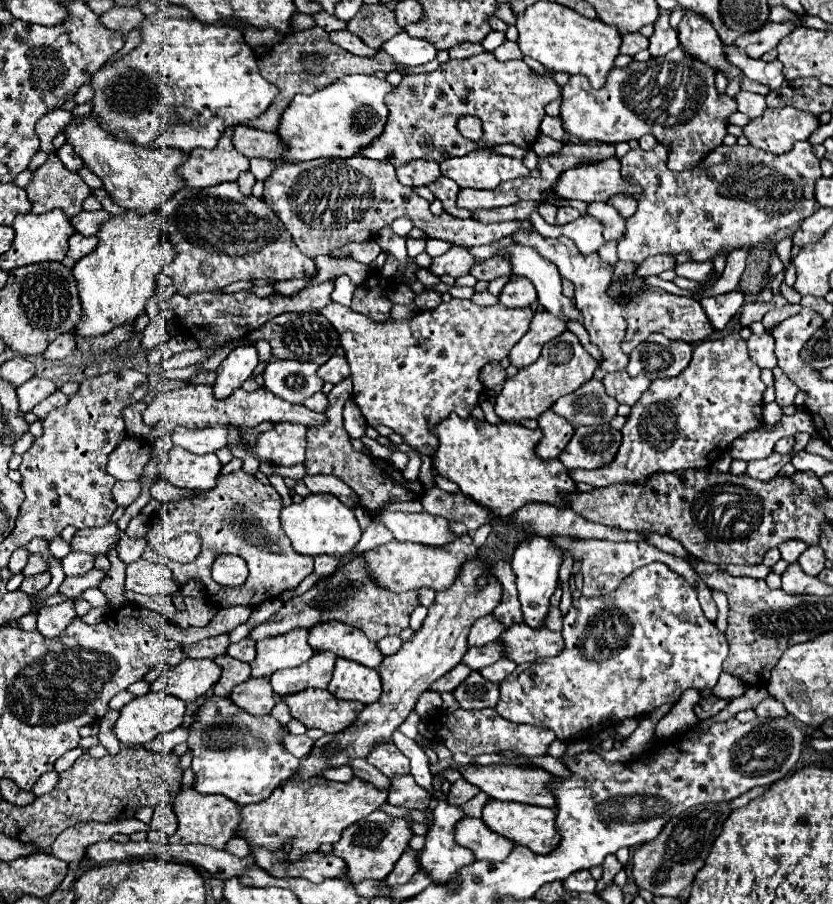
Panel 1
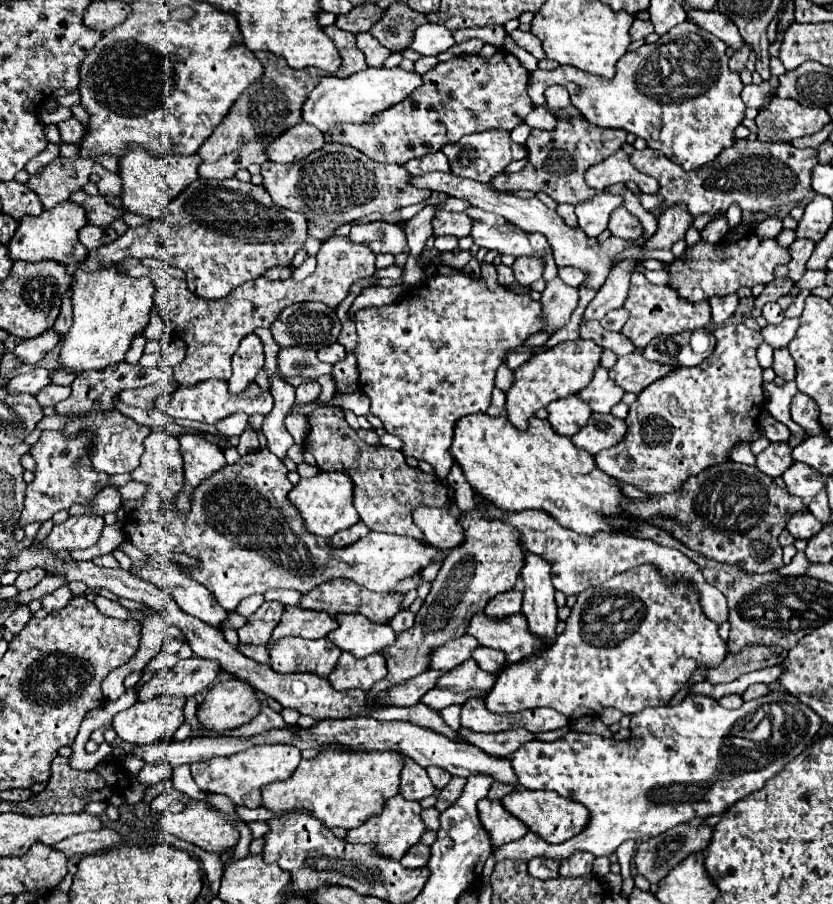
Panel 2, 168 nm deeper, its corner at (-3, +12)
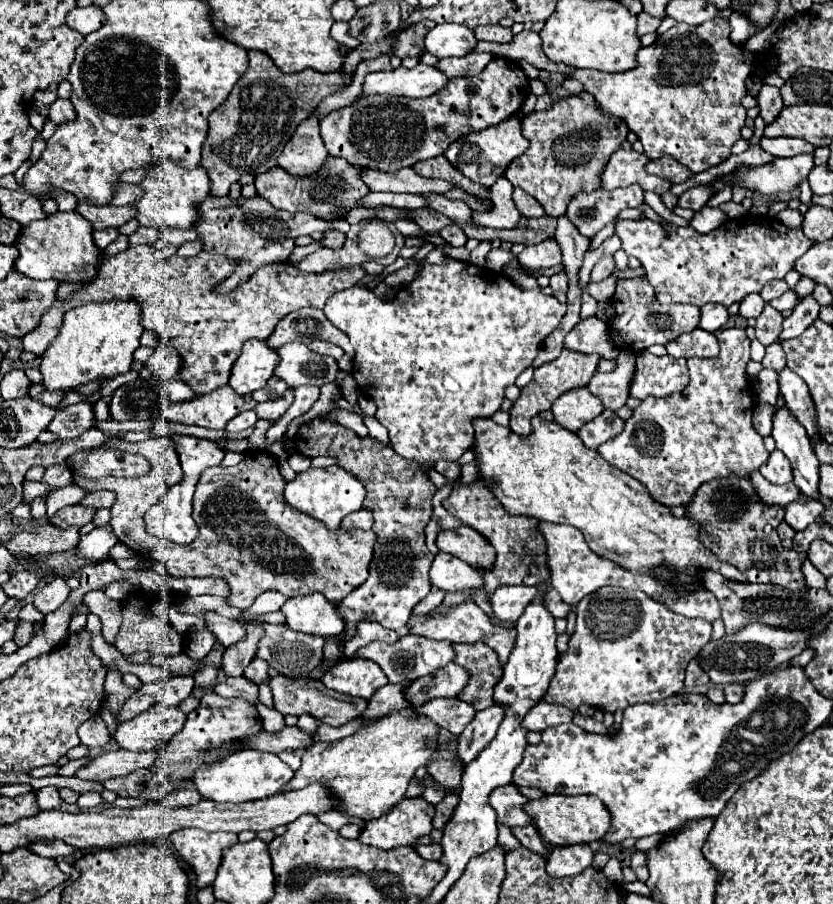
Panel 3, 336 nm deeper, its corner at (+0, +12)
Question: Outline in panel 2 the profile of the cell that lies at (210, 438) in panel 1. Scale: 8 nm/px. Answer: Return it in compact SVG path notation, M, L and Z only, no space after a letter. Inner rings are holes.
M235 413L235 417L227 417L227 421L219 421L217 429L223 433L223 435L241 435L245 429L247 429L247 423L249 423L249 417L245 413Z

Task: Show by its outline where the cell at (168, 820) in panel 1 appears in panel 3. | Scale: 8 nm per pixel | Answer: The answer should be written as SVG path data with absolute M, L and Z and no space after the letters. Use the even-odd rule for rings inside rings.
M176 789L176 791L172 791L172 793L164 799L164 803L166 803L168 807L192 807L192 805L196 805L200 799L202 799L202 797L200 797L200 793L198 793L196 789Z

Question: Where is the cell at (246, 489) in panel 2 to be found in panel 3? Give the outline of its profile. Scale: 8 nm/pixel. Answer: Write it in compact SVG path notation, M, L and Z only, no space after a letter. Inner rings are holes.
M156 437L140 443L112 439L106 447L118 447L144 455L150 463L150 471L142 477L74 479L74 483L86 491L114 491L116 503L112 505L110 525L118 541L126 543L136 555L162 561L172 577L224 579L230 587L230 595L226 597L228 605L240 609L248 609L266 589L280 591L286 597L322 593L328 601L342 601L368 579L376 533L342 529L328 531L314 517L290 507L284 501L286 481L278 471L276 459L270 457L268 451L246 453L246 457L234 467L218 465L200 475L200 483L194 493L194 519L200 529L200 537L192 545L176 545L174 541L150 535L144 525L144 513L164 497L168 487L174 485L174 467L180 467L174 441L170 437ZM230 501L240 503L236 509L230 509ZM240 521L252 525L252 533L256 531L256 537L238 533L236 529L240 527ZM206 533L212 533L214 537L206 539Z

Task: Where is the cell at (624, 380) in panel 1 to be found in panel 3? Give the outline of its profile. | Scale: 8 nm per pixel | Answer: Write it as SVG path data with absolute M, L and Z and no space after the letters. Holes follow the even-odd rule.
M644 351L636 357L636 373L630 385L630 397L644 399L648 395L664 397L682 391L688 383L686 359L674 359L670 355L656 357Z

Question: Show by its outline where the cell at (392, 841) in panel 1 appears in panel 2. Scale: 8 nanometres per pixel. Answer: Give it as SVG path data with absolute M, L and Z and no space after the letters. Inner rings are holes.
M395 795L387 801L383 807L383 813L379 817L373 817L371 821L365 821L361 827L351 829L347 833L347 841L351 843L375 843L379 853L387 857L395 857L397 861L407 853L409 847L417 845L421 835L425 833L425 823L421 821L421 805L417 801L407 801L403 795Z

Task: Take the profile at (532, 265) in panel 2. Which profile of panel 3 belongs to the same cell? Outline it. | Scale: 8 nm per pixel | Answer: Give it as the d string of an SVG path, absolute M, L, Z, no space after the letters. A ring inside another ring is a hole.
M546 239L542 243L528 245L518 255L518 263L522 267L526 267L528 271L540 271L540 269L554 267L554 265L562 263L562 253L560 253L560 247L554 239Z

